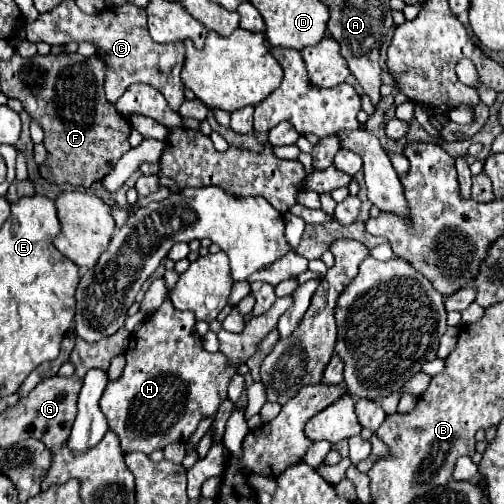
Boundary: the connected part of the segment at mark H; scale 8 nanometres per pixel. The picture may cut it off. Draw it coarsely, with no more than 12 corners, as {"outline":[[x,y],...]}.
{"outline":[[166,297],[100,399],[124,453],[186,443],[238,365]]}

